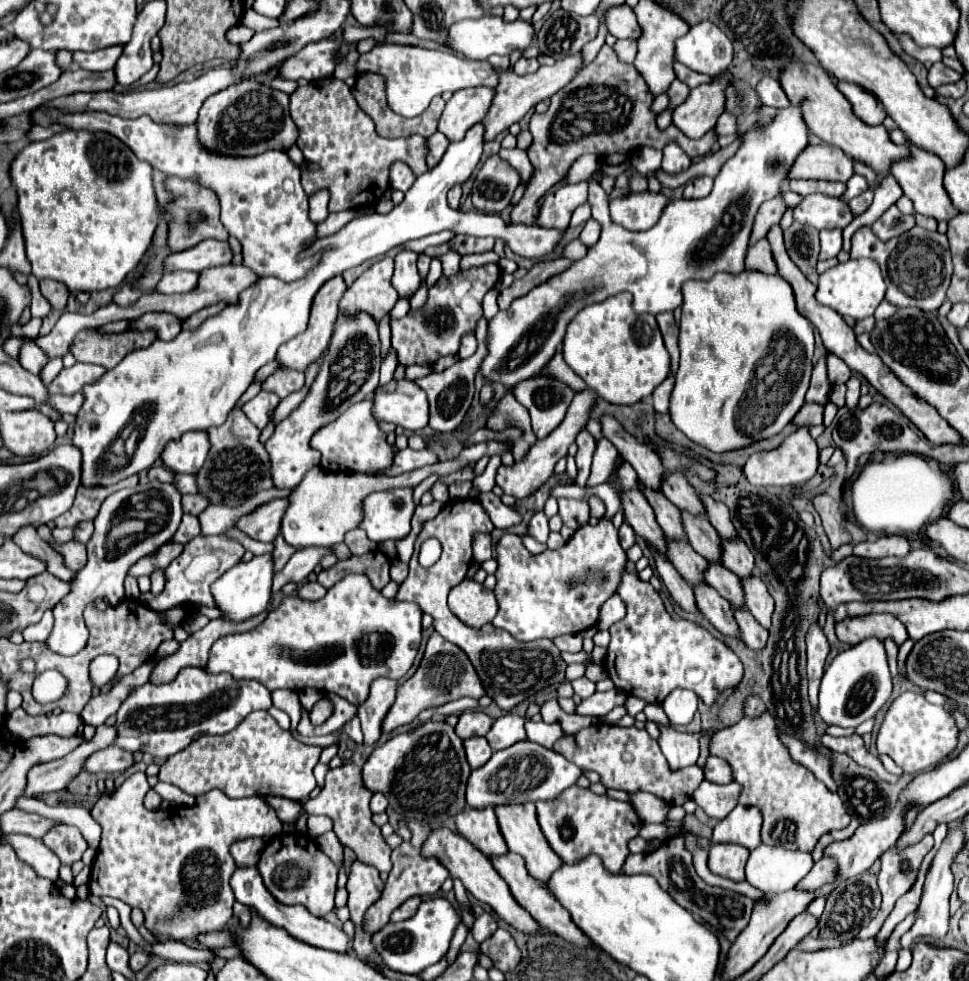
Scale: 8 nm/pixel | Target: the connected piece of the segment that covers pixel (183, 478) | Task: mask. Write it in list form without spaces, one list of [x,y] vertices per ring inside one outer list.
[[[175,475],[173,479],[173,485],[177,487],[177,491],[181,491],[181,495],[189,495],[189,493],[197,493],[197,487],[195,487],[195,479],[193,475]]]

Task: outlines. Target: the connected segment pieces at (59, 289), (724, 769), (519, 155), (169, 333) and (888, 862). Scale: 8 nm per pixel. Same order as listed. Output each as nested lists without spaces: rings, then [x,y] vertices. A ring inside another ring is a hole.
[[[45,279],[45,281],[39,281],[39,285],[41,285],[41,293],[49,299],[53,309],[65,309],[67,297],[69,297],[69,289],[63,283]]]
[[[709,757],[707,763],[705,763],[705,767],[703,767],[703,771],[705,771],[705,779],[711,781],[711,783],[723,783],[725,785],[725,783],[733,781],[731,767],[721,757]]]
[[[501,147],[501,151],[499,151],[499,155],[505,159],[505,161],[509,161],[517,171],[521,171],[519,175],[521,175],[521,181],[527,181],[529,179],[529,175],[531,175],[531,171],[533,171],[533,165],[531,165],[531,161],[529,161],[529,157],[527,157],[527,153],[523,151],[523,149],[503,149]]]
[[[151,311],[151,313],[141,315],[139,319],[133,319],[131,327],[135,327],[135,329],[147,329],[147,327],[157,329],[159,337],[163,341],[169,341],[169,339],[175,339],[179,335],[181,319],[175,315],[169,315],[165,311]]]
[[[925,835],[917,847],[891,847],[881,855],[881,871],[879,871],[879,889],[883,895],[883,903],[875,919],[867,927],[859,931],[857,937],[875,937],[877,931],[881,929],[883,921],[891,913],[895,901],[909,891],[909,887],[915,881],[919,863],[923,855],[931,849],[933,837]]]

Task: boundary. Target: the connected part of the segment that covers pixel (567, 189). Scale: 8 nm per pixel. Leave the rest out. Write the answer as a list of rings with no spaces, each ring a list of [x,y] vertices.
[[[581,181],[575,185],[563,185],[559,189],[551,189],[543,197],[543,203],[539,205],[539,215],[537,215],[535,225],[565,231],[569,227],[571,213],[579,205],[587,203],[587,189],[589,189],[587,181]]]

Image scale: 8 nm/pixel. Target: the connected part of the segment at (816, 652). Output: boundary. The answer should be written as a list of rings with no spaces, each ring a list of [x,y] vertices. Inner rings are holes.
[[[815,623],[807,631],[807,679],[809,679],[809,701],[813,707],[817,707],[817,691],[819,691],[819,681],[823,677],[823,667],[825,659],[831,651],[827,637],[823,635],[821,627]]]

